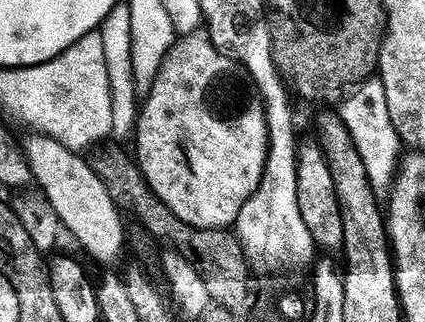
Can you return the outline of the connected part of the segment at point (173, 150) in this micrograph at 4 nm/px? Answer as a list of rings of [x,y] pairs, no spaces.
[[[189,54],[157,76],[144,107],[146,112],[138,131],[138,147],[142,150],[140,166],[159,199],[183,216],[190,215],[186,216],[189,222],[199,228],[226,229],[234,225],[230,223],[244,215],[265,176],[270,151],[268,119],[252,121],[252,113],[248,113],[240,117],[240,123],[234,123],[234,115],[230,115],[230,123],[214,123],[212,107],[198,107],[198,91],[194,91],[194,59]]]

